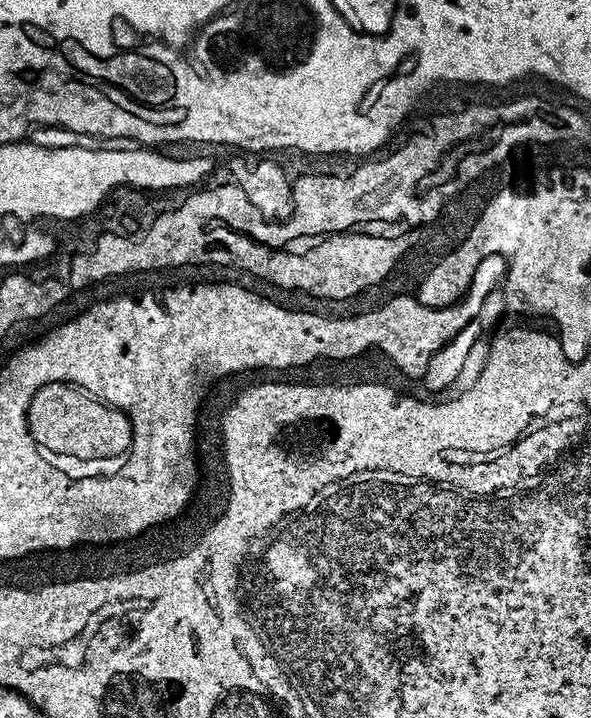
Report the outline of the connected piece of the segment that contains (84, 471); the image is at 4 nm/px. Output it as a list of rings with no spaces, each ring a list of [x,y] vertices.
[[[57,382],[42,386],[34,398],[27,401],[26,407],[28,433],[34,438],[37,449],[47,452],[57,461],[72,460],[71,471],[79,477],[105,475],[104,463],[115,456],[123,457],[132,447],[132,422],[128,415],[89,396],[74,384]]]

